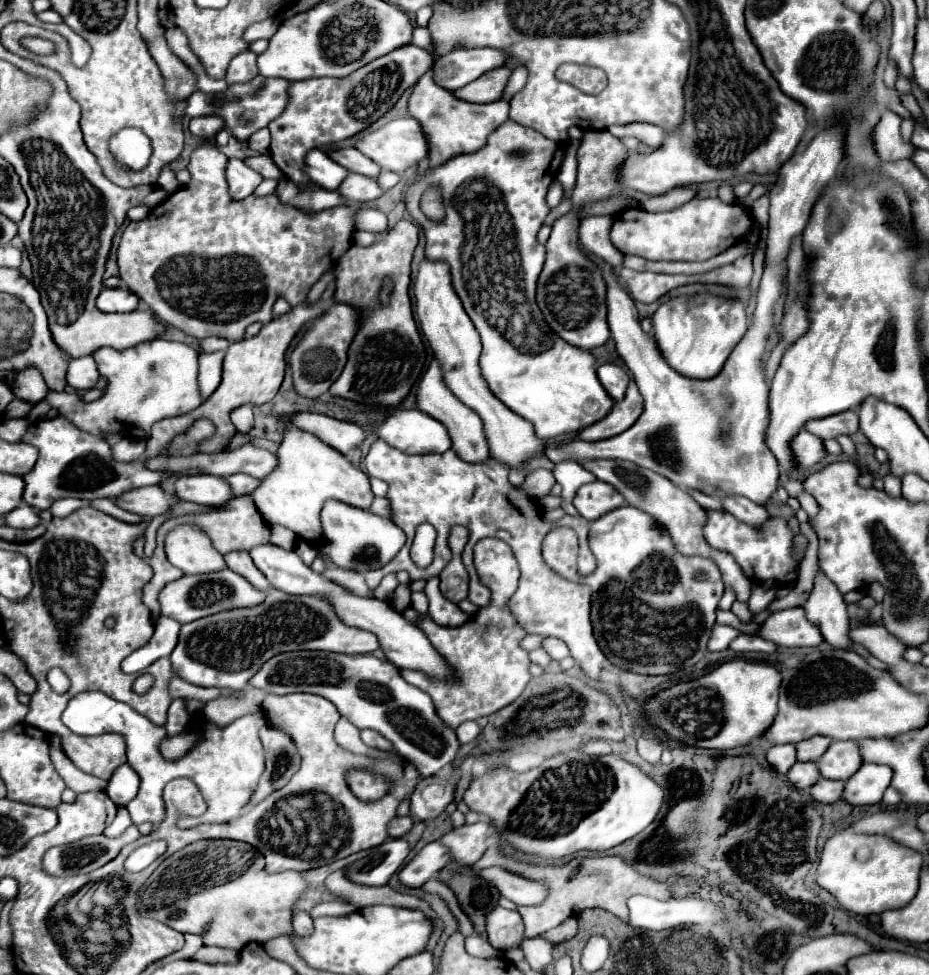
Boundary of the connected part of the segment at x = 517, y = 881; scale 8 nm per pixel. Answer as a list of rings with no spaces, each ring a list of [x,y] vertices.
[[[488,867],[482,869],[480,873],[484,873],[484,877],[488,877],[488,881],[492,881],[500,889],[502,897],[510,899],[516,905],[538,905],[544,903],[548,895],[546,883],[530,881],[502,867]]]

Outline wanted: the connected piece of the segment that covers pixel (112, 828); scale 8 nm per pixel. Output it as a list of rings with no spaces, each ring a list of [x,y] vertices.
[[[119,807],[114,821],[105,829],[104,834],[108,837],[117,837],[132,824],[126,807]]]

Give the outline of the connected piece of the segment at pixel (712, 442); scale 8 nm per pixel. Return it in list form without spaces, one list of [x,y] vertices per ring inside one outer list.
[[[836,125],[836,127],[826,127],[824,131],[816,133],[816,137],[810,141],[808,149],[804,153],[794,155],[780,169],[778,181],[770,191],[768,249],[766,249],[766,261],[764,261],[764,275],[760,279],[758,293],[756,293],[756,309],[752,313],[748,331],[744,333],[742,341],[736,345],[736,349],[728,357],[724,369],[712,379],[698,381],[698,379],[684,377],[666,363],[662,351],[656,345],[654,335],[642,331],[636,305],[634,305],[632,297],[618,285],[618,281],[612,273],[612,267],[606,261],[592,255],[592,259],[600,265],[600,269],[604,271],[604,277],[608,281],[608,297],[606,297],[608,325],[610,325],[612,337],[616,341],[616,351],[634,375],[634,381],[644,397],[644,411],[642,411],[640,419],[628,431],[624,431],[616,437],[608,437],[608,439],[600,439],[600,441],[572,441],[572,443],[562,445],[562,447],[550,447],[546,451],[546,457],[550,461],[556,463],[562,459],[574,459],[574,461],[582,463],[588,459],[626,459],[626,461],[632,461],[640,467],[646,467],[650,471],[656,471],[656,473],[668,477],[670,481],[674,481],[682,489],[698,489],[698,491],[704,491],[704,493],[714,495],[714,497],[720,497],[720,493],[740,493],[740,495],[744,495],[760,505],[764,505],[770,499],[770,495],[778,487],[778,461],[766,445],[766,429],[770,425],[770,413],[768,413],[770,387],[766,385],[762,357],[768,351],[770,333],[774,329],[774,305],[778,303],[782,289],[784,289],[784,279],[788,273],[786,257],[790,253],[792,239],[804,231],[804,227],[810,219],[814,201],[818,199],[820,191],[836,177],[842,159],[844,159],[844,125]]]

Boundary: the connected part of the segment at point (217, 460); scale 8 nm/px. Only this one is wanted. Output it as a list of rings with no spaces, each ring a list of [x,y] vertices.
[[[246,443],[240,449],[226,449],[220,453],[198,453],[192,457],[157,457],[153,459],[144,459],[144,465],[152,471],[184,471],[184,469],[202,469],[204,473],[210,475],[220,475],[220,477],[230,477],[232,473],[248,473],[256,479],[264,479],[266,475],[270,475],[276,465],[278,465],[278,457],[266,449],[254,447],[252,443]]]

